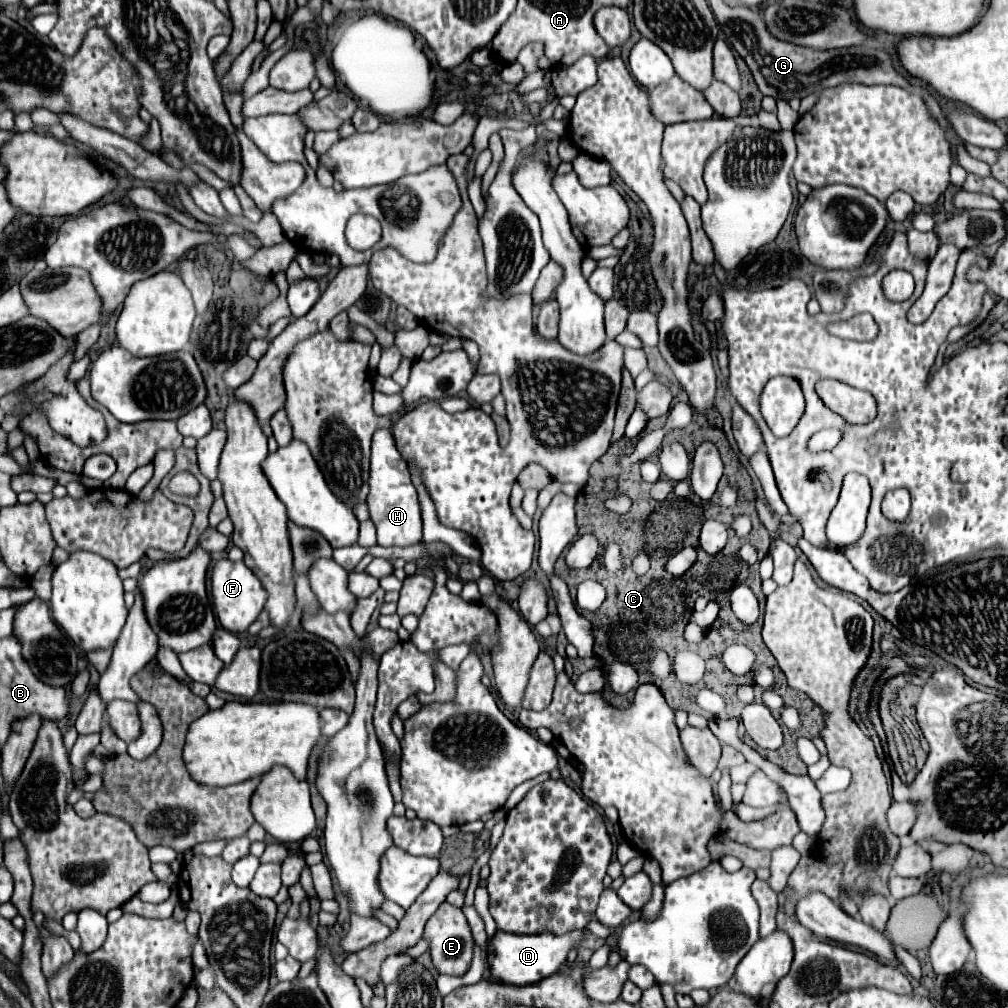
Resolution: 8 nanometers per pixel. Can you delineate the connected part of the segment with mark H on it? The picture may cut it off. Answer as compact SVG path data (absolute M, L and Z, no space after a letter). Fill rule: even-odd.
M379 429L373 435L373 445L371 445L371 477L369 477L369 497L367 497L367 507L371 521L377 527L377 543L383 547L407 547L415 545L423 537L423 519L421 519L421 507L417 499L417 491L411 483L409 475L409 465L403 463L393 435L389 429Z

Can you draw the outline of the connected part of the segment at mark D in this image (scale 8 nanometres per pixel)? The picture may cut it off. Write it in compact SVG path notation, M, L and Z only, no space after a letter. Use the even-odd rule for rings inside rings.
M497 931L487 941L487 963L491 965L491 977L511 985L531 985L541 981L543 977L553 975L561 963L567 961L567 953L571 947L579 947L583 933L573 931L573 935L515 935Z

